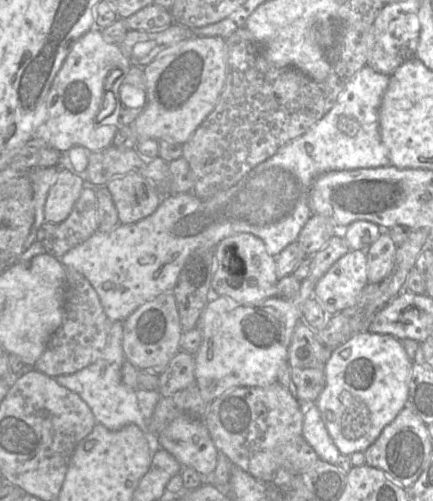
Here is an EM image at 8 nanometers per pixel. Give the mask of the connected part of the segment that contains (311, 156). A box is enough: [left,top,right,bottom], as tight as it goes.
[55,66,390,431]

